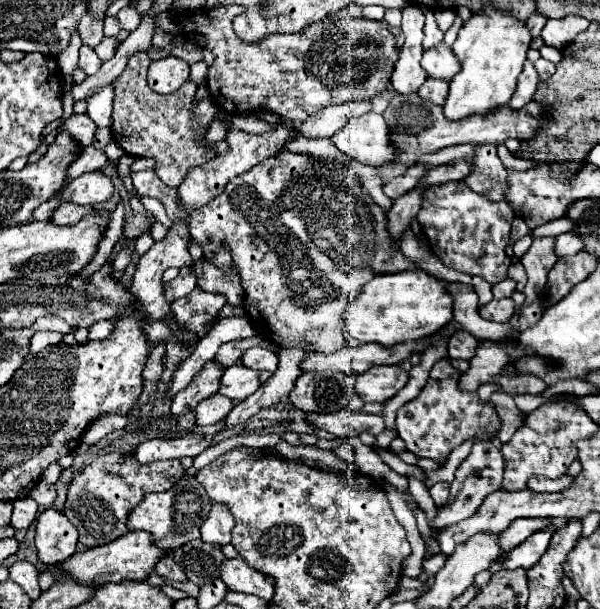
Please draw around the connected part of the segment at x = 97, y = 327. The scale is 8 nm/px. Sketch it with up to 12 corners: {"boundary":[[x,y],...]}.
{"boundary":[[108,320],[89,328],[87,341],[104,340],[114,326]]}

